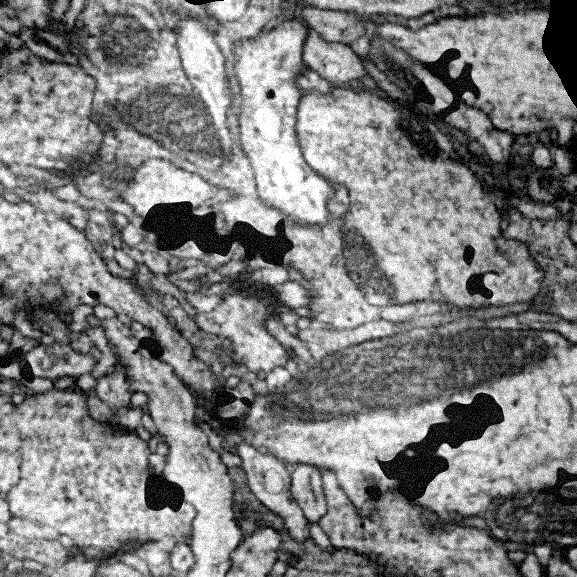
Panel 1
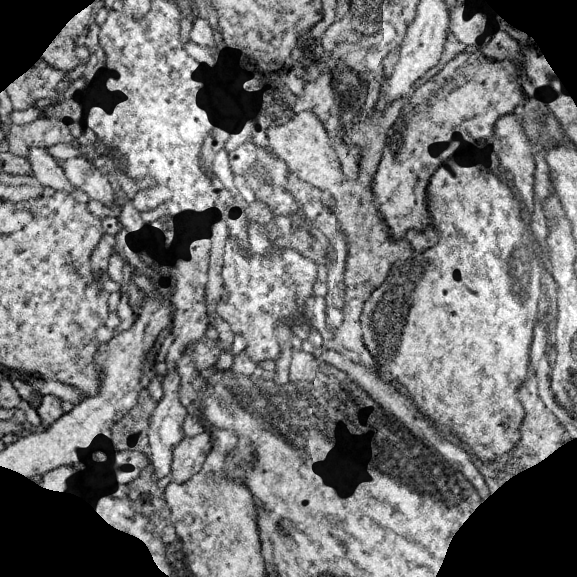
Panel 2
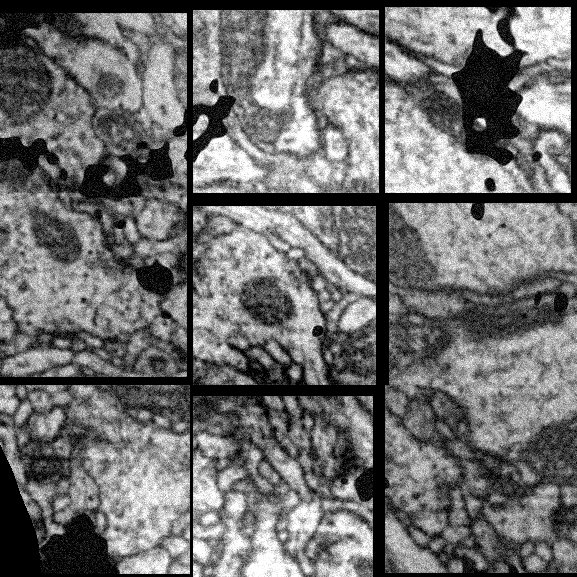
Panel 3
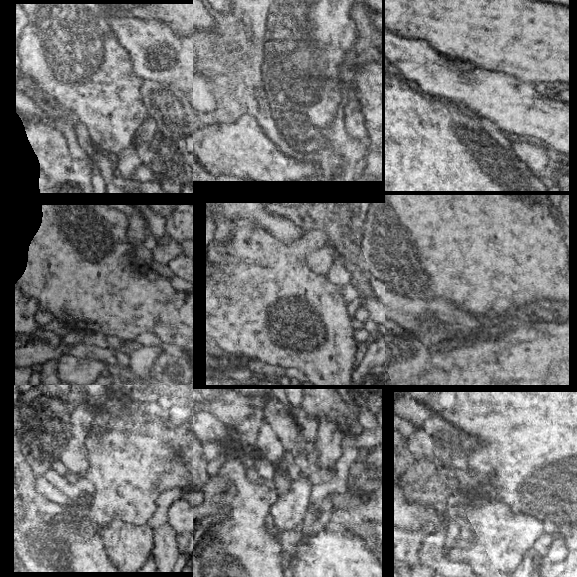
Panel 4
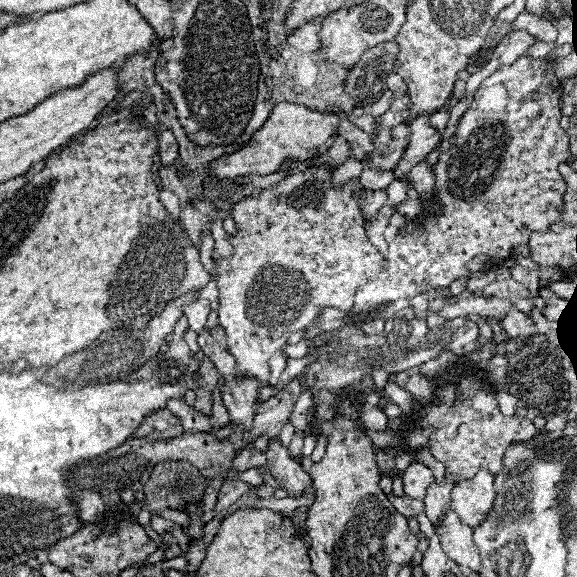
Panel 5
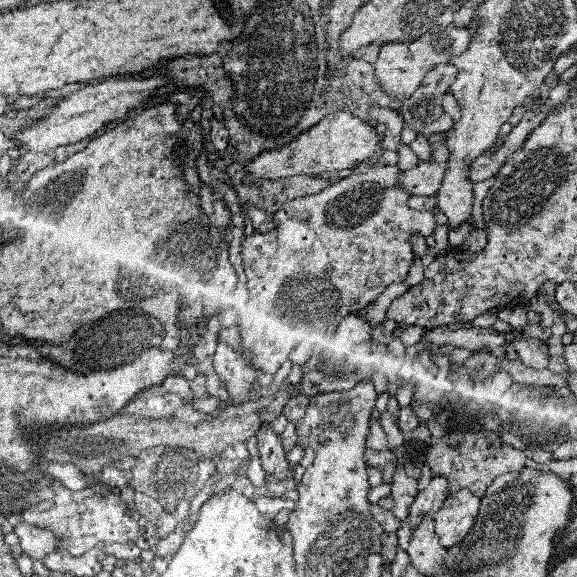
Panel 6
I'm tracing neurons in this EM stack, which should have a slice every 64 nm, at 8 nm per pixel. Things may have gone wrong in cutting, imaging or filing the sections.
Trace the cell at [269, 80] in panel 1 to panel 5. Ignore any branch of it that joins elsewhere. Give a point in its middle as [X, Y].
[207, 62]

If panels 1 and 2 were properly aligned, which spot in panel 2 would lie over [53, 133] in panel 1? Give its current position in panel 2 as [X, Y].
[259, 27]

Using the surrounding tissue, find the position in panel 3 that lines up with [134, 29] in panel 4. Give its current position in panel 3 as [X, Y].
[80, 60]

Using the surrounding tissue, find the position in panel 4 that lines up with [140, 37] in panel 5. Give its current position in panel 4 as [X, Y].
[367, 0]

